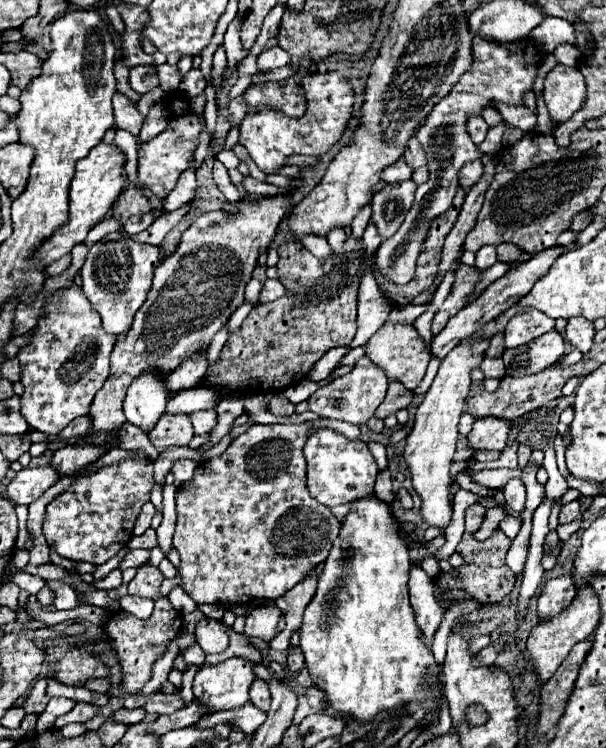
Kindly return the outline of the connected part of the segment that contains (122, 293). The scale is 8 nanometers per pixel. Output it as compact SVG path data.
M111 232L103 240L95 242L89 248L87 260L81 268L83 292L91 300L93 308L103 320L103 328L109 334L123 334L129 330L133 314L145 302L145 296L151 288L153 268L159 262L159 248L151 244L141 244L127 238L123 232Z

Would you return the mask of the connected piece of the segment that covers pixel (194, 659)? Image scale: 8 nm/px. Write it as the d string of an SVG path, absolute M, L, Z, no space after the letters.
M193 642L187 650L183 650L181 656L185 658L187 664L203 664L203 660L205 660L205 652L201 650L201 646L197 642Z

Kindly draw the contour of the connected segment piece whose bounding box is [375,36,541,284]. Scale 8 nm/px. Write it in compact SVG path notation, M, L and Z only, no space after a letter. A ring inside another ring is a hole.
M473 36L473 64L467 70L455 88L435 104L435 108L427 114L425 124L415 132L421 148L427 154L429 180L415 190L415 200L411 210L407 212L401 228L393 238L383 242L375 252L375 266L381 276L387 276L393 284L407 284L415 274L415 262L419 252L423 250L423 240L427 238L427 228L431 228L431 220L441 216L459 190L459 172L467 162L479 160L483 152L473 144L467 134L467 118L473 114L481 114L485 108L495 108L497 104L523 106L523 96L535 84L537 72L541 68L541 50L533 40L515 40L507 44L495 44L487 38Z

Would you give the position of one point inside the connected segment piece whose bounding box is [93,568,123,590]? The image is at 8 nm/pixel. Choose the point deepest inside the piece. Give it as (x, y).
(113, 580)

